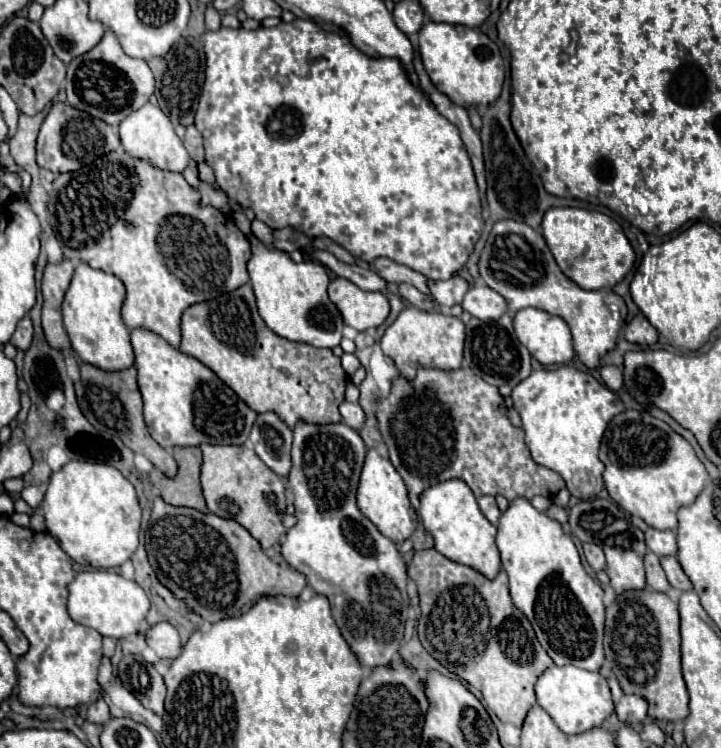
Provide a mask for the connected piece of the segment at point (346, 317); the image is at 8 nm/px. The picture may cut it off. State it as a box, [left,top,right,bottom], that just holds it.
[329,280,389,332]

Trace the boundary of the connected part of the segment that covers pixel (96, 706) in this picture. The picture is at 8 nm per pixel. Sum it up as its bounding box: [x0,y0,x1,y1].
[87,700,109,724]

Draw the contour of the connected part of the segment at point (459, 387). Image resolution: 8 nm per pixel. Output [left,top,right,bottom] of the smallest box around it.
[377,368,565,500]

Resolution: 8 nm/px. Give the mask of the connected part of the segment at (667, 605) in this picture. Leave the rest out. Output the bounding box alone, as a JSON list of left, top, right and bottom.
[605,590,689,720]

